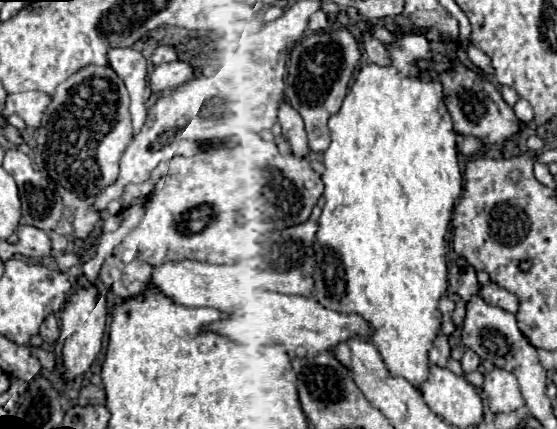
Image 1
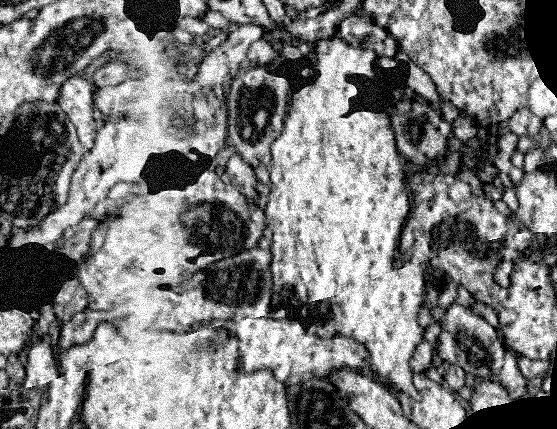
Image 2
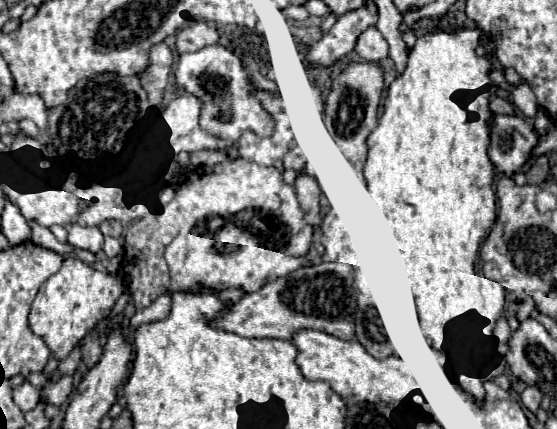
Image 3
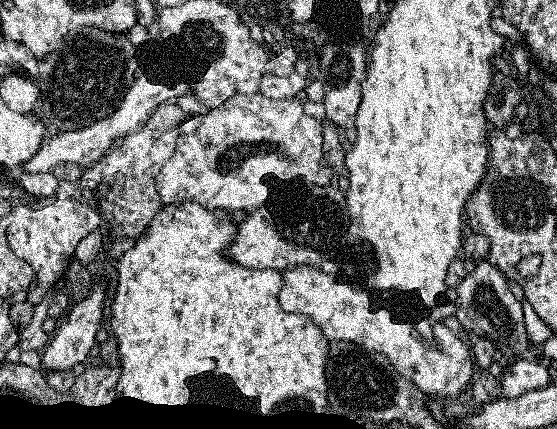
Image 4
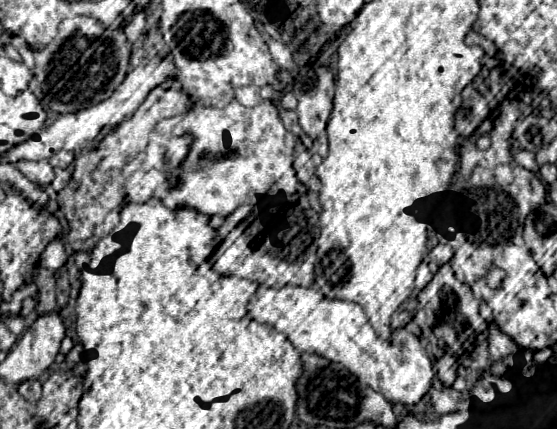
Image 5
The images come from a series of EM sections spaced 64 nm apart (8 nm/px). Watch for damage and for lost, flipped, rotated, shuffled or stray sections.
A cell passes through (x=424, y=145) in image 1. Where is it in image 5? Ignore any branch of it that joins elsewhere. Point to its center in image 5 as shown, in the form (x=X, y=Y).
(x=392, y=144)

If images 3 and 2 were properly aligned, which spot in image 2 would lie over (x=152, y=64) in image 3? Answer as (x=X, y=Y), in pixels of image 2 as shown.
(x=71, y=97)

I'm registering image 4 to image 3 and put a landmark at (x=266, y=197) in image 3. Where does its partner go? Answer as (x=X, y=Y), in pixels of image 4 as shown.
(x=287, y=130)

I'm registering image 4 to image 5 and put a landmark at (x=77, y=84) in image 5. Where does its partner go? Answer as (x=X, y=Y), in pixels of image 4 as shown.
(x=80, y=96)

